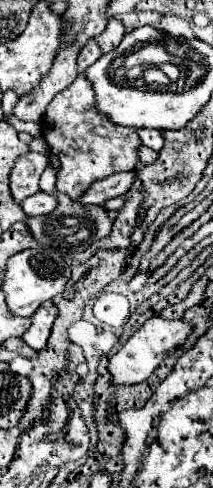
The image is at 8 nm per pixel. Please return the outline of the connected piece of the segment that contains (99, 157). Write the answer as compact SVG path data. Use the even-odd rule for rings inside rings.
M89 39L77 57L79 77L65 91L53 97L41 119L43 137L51 153L61 161L61 171L57 175L55 187L59 193L65 193L75 201L79 199L79 195L83 195L83 191L87 191L87 187L91 187L91 183L119 171L133 171L139 165L137 149L143 145L137 129L119 127L117 123L111 123L111 119L95 111L95 91L91 91L91 83L87 83L83 71L87 71L87 67L91 67L91 63L95 63L99 57L99 45L95 43L95 39Z

